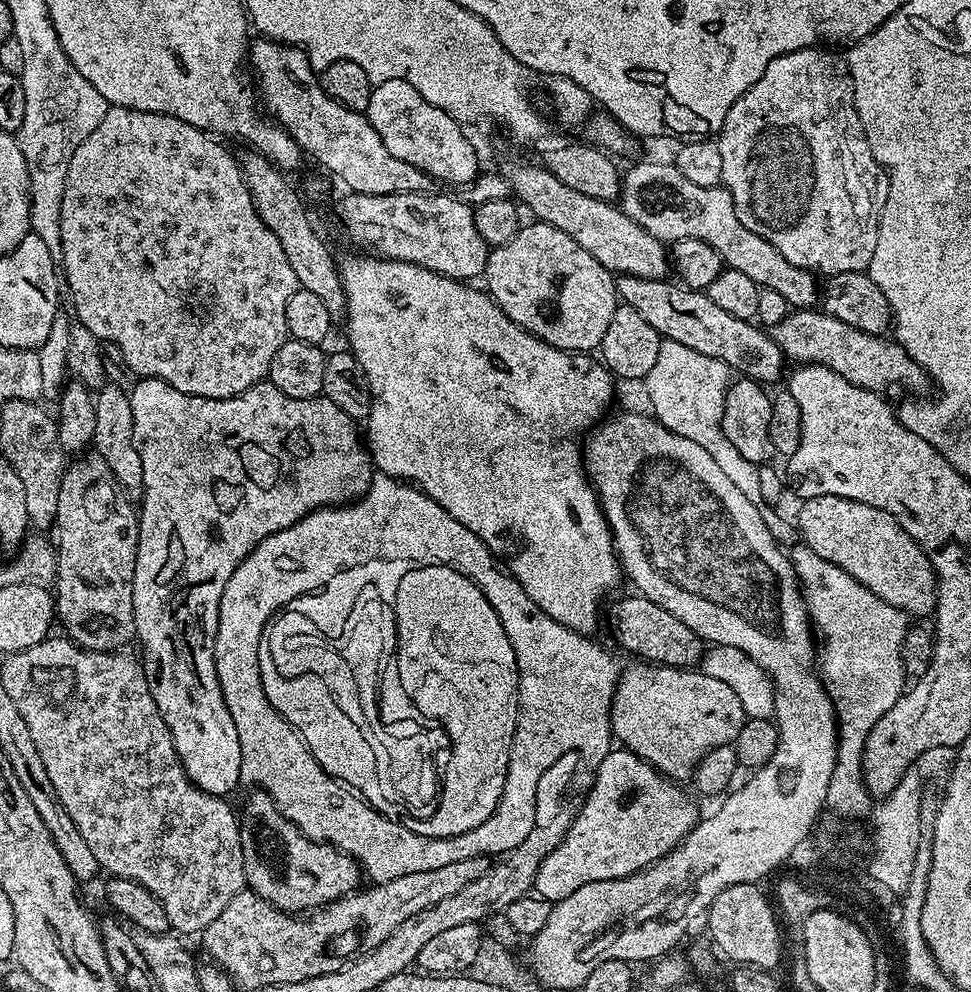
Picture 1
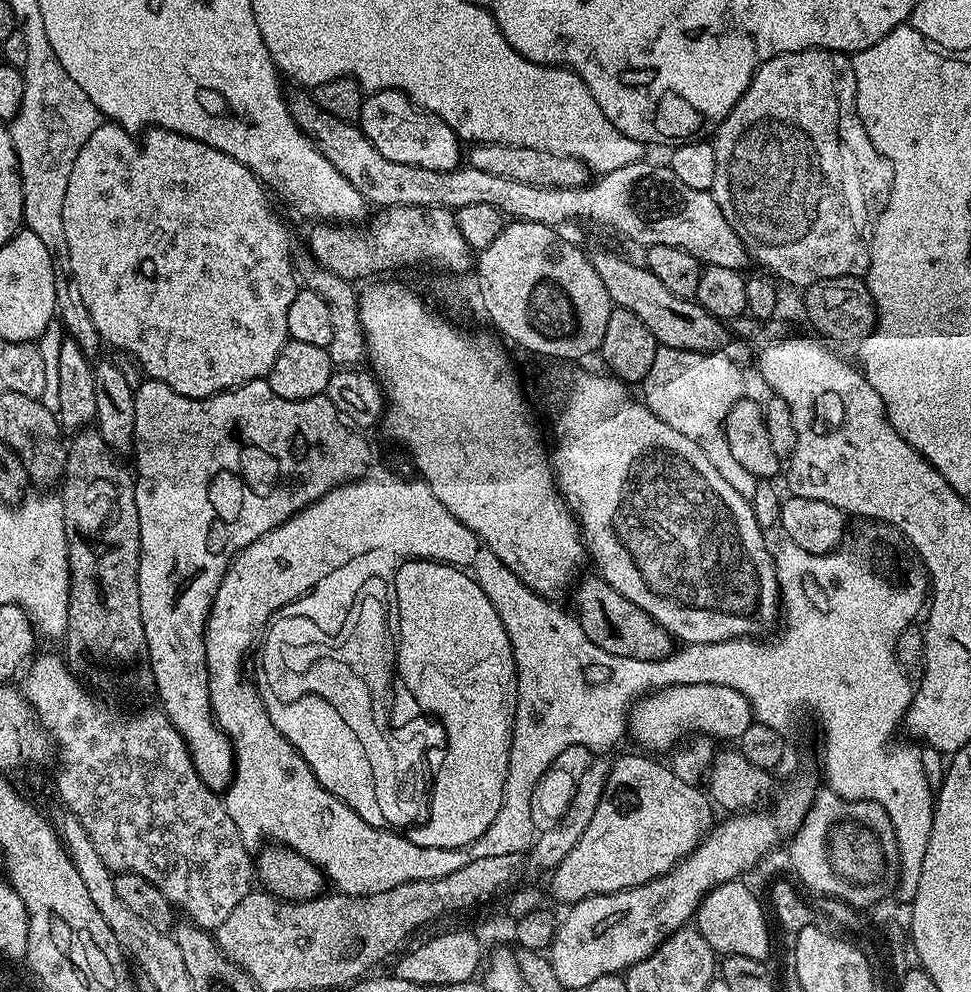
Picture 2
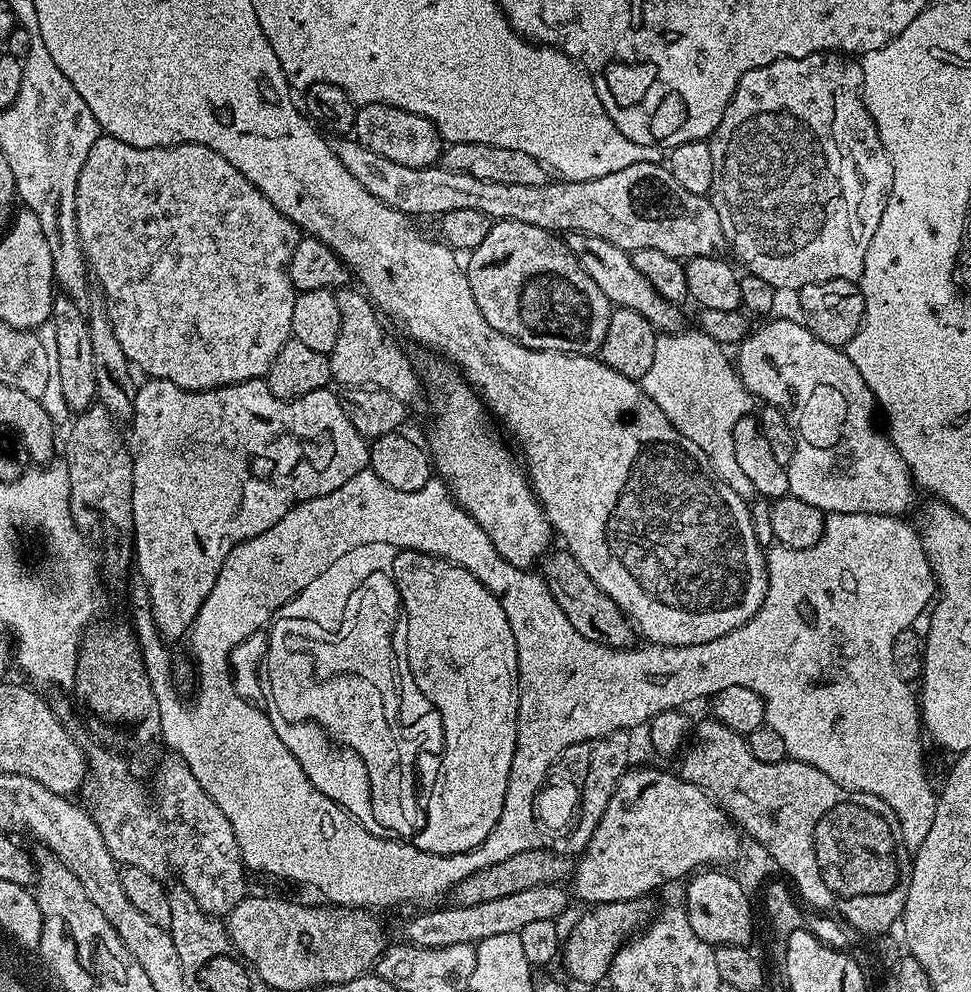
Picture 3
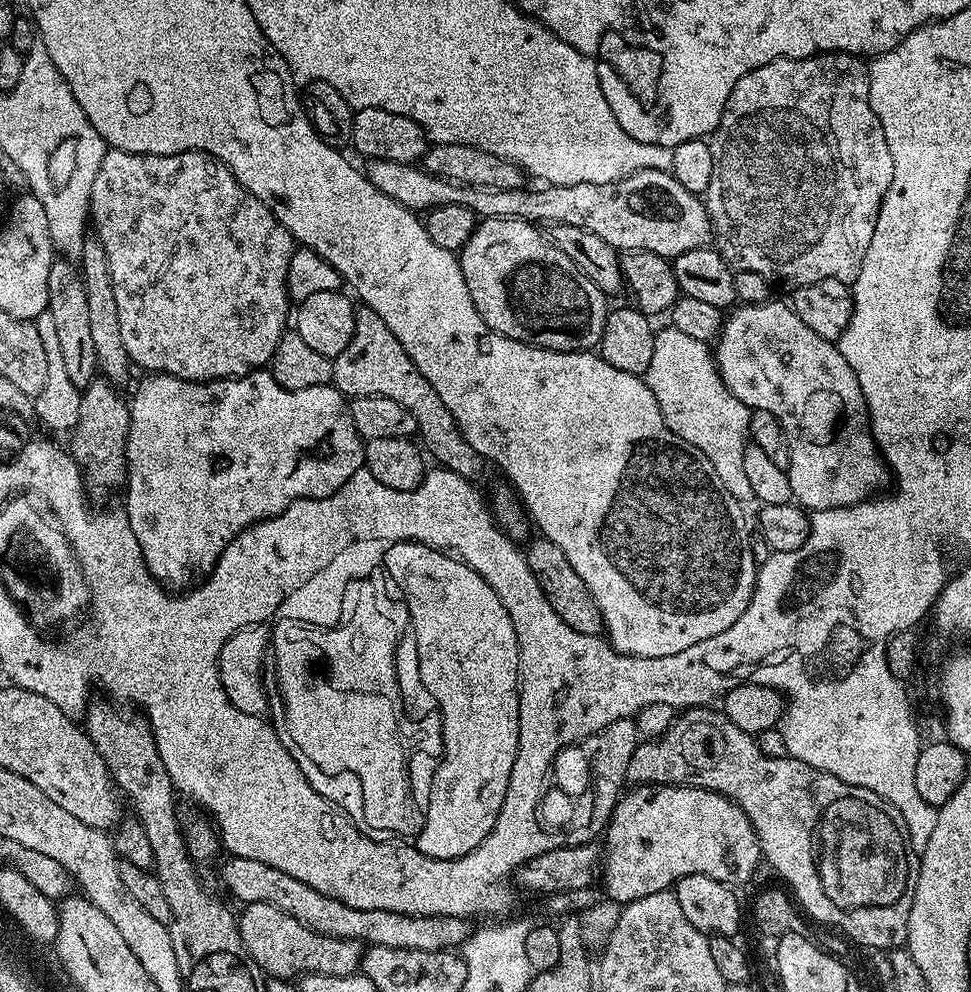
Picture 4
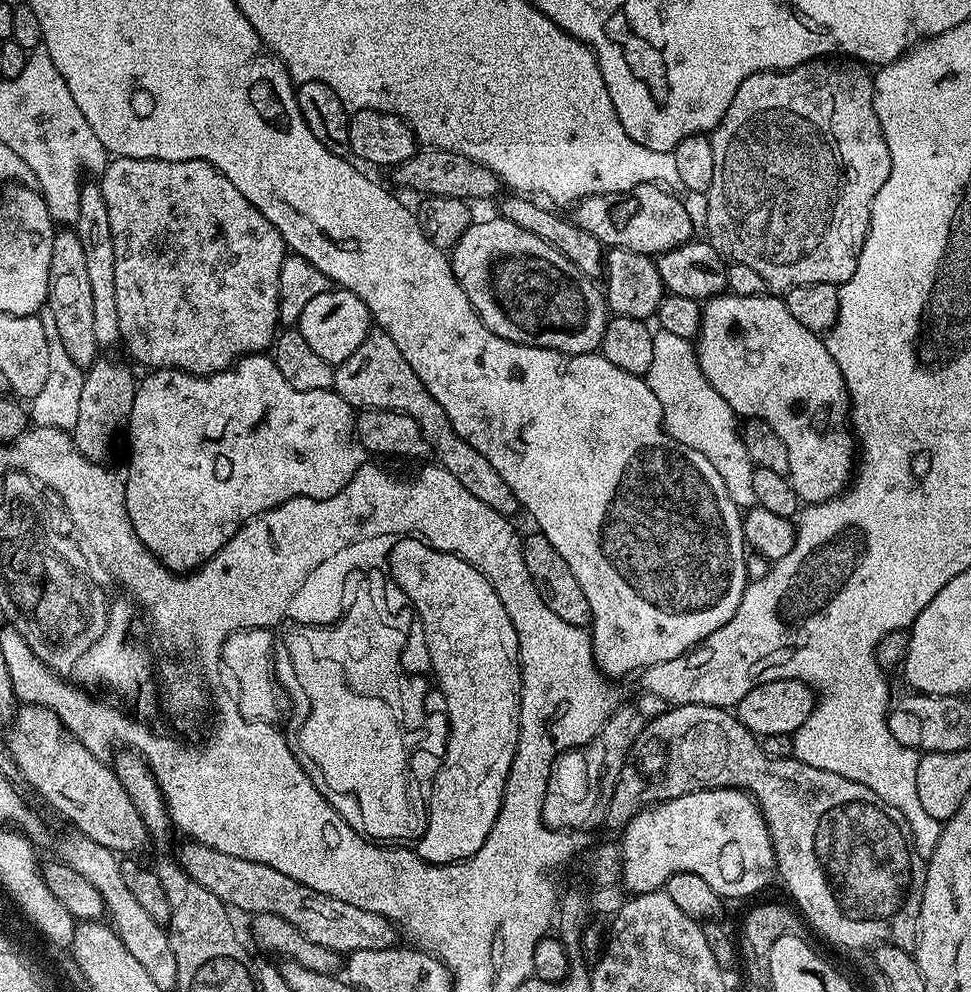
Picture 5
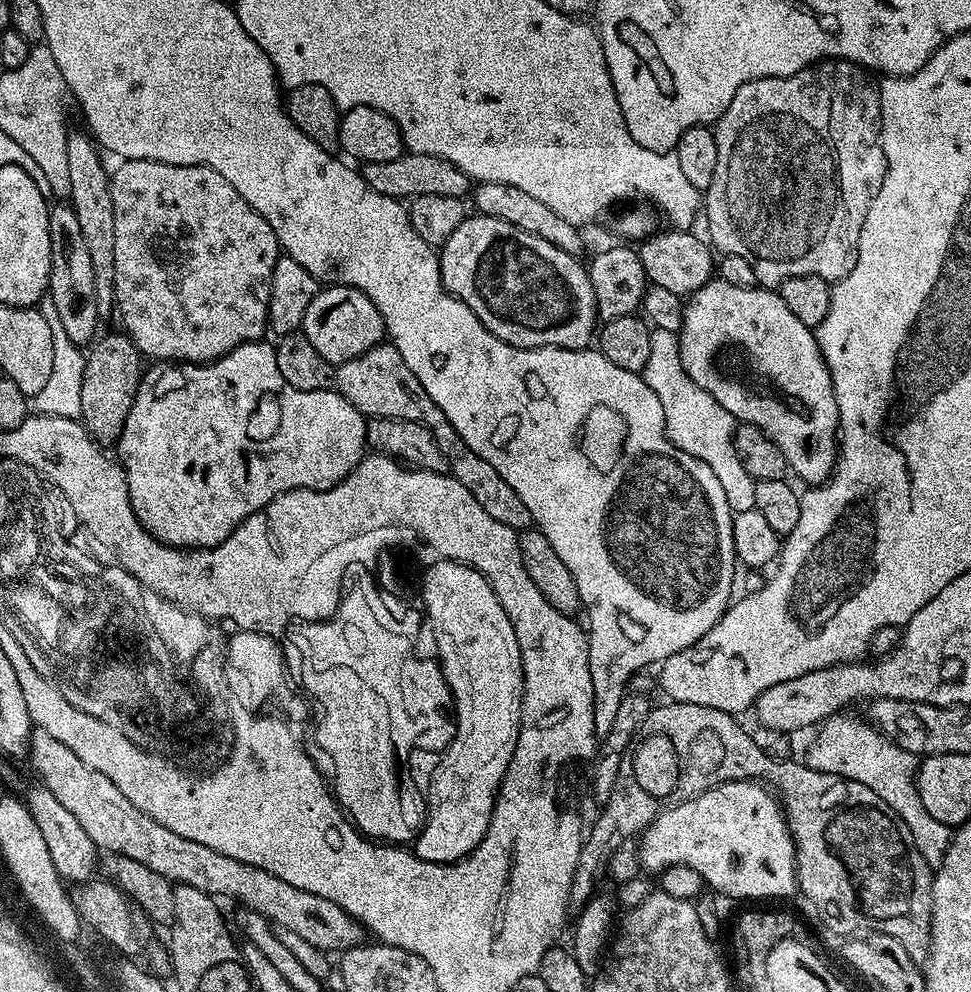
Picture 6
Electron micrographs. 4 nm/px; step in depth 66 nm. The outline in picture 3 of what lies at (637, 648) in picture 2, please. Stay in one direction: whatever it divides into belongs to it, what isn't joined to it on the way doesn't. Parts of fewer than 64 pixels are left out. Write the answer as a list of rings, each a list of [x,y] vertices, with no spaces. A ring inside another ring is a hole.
[[[549,550],[540,557],[538,561],[538,571],[544,577],[546,586],[550,594],[554,594],[554,602],[558,602],[562,614],[566,614],[566,619],[582,638],[590,638],[590,642],[605,644],[607,648],[627,648],[631,649],[632,636],[634,637],[634,625],[624,612],[601,590],[578,566],[578,562],[567,550]]]

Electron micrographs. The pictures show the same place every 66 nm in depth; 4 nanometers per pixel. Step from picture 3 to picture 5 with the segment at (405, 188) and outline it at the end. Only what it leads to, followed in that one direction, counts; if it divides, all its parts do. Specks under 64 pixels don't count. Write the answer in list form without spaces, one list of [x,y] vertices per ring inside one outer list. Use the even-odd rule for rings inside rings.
[[[639,184],[628,192],[587,196],[575,205],[574,223],[594,234],[604,246],[649,254],[668,252],[680,244],[687,244],[694,236],[692,216],[672,192],[675,191],[659,184]]]

